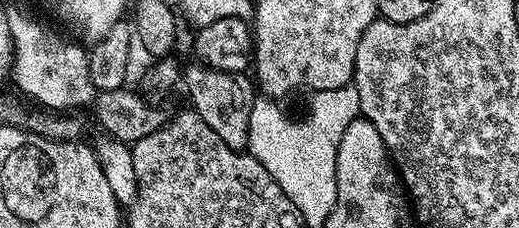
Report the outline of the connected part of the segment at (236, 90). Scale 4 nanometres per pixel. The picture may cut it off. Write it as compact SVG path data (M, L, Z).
M202 62L194 63L185 68L190 107L205 122L205 126L209 126L209 130L214 130L217 138L225 142L225 146L234 152L243 152L249 138L249 116L257 99L257 88L252 77L238 72L221 72L208 68Z

